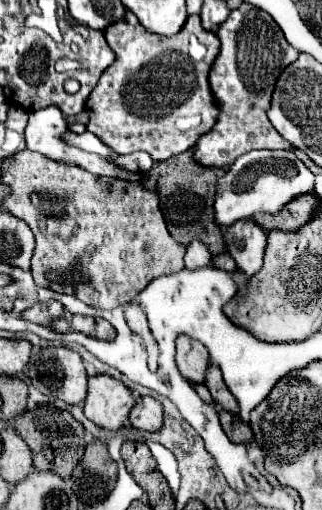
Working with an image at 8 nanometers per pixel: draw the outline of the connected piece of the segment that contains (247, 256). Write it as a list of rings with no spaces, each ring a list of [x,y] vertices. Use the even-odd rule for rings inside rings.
[[[239,220],[223,230],[223,240],[229,256],[237,262],[237,270],[247,278],[261,270],[267,232],[261,230],[253,220]]]

